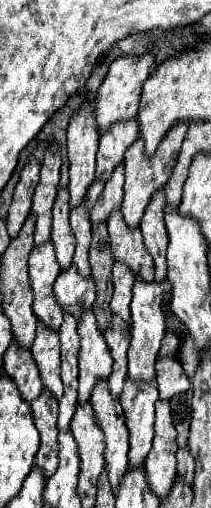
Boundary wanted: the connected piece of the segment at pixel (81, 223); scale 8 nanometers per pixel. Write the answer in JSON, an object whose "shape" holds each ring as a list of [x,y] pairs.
{"shape":[[[94,181],[88,189],[88,197],[84,199],[82,205],[70,211],[70,227],[76,237],[76,251],[74,251],[74,263],[80,269],[80,275],[90,275],[90,265],[88,265],[88,249],[92,241],[92,231],[90,231],[90,211],[96,205],[98,195],[102,193],[104,183]]]}

